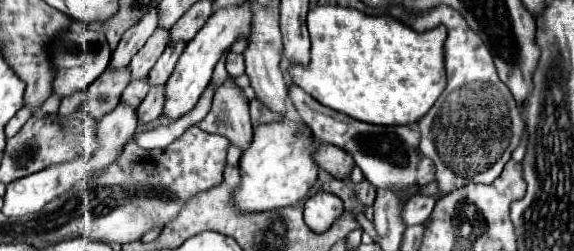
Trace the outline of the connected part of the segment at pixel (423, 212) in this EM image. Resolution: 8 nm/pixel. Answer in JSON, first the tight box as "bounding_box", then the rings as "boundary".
{"bounding_box":[400,196,436,226],"boundary":[[[412,196],[412,198],[404,204],[400,218],[402,218],[402,222],[404,222],[406,226],[422,224],[422,222],[426,222],[428,216],[432,214],[434,204],[436,204],[434,196]]]}

